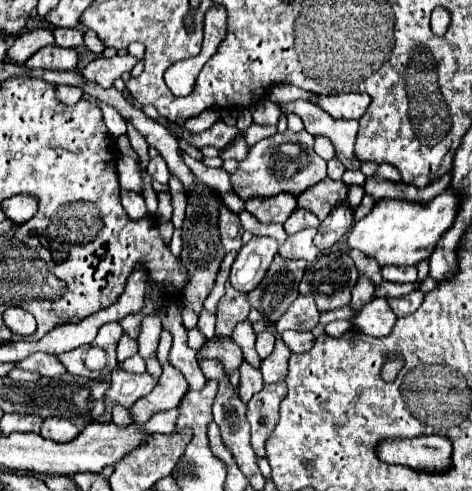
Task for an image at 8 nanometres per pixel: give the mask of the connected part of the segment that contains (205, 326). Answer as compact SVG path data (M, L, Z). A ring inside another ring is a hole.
M202 309L202 313L200 313L200 321L198 321L198 327L200 327L200 331L202 331L208 339L212 339L212 337L214 337L214 315L208 313L206 309Z

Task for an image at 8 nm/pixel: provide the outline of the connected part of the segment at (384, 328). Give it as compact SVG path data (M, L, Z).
M372 299L366 303L358 317L354 319L354 327L372 337L386 337L396 323L396 315L392 313L386 299Z

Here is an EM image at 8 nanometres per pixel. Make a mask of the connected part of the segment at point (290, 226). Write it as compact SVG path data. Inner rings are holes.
M296 209L288 217L288 221L284 223L284 229L286 229L288 235L292 235L292 233L298 233L298 231L302 231L306 227L318 227L318 225L320 225L320 221L318 221L318 217L312 211L308 211L308 209Z

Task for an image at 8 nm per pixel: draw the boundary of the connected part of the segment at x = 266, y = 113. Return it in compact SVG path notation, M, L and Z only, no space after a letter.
M268 99L258 101L258 105L252 105L250 111L252 111L254 123L258 123L258 125L276 125L280 115L282 115L280 109L272 101L268 101Z

